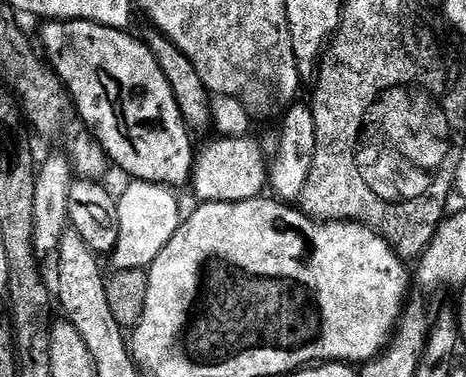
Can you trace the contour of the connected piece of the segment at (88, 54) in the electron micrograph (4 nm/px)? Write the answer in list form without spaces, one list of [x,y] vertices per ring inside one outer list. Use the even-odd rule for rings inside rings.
[[[68,20],[67,37],[71,40],[71,49],[79,61],[87,64],[96,75],[101,86],[102,96],[109,103],[115,105],[115,113],[119,113],[118,119],[109,123],[109,129],[115,134],[111,137],[111,145],[119,157],[131,157],[131,165],[136,169],[138,176],[155,182],[174,183],[173,181],[190,182],[193,173],[187,170],[187,153],[197,153],[194,139],[191,138],[192,126],[181,112],[178,106],[178,97],[174,93],[174,80],[167,74],[163,61],[151,54],[151,49],[143,41],[138,41],[131,31],[122,28],[111,28],[95,21]]]

